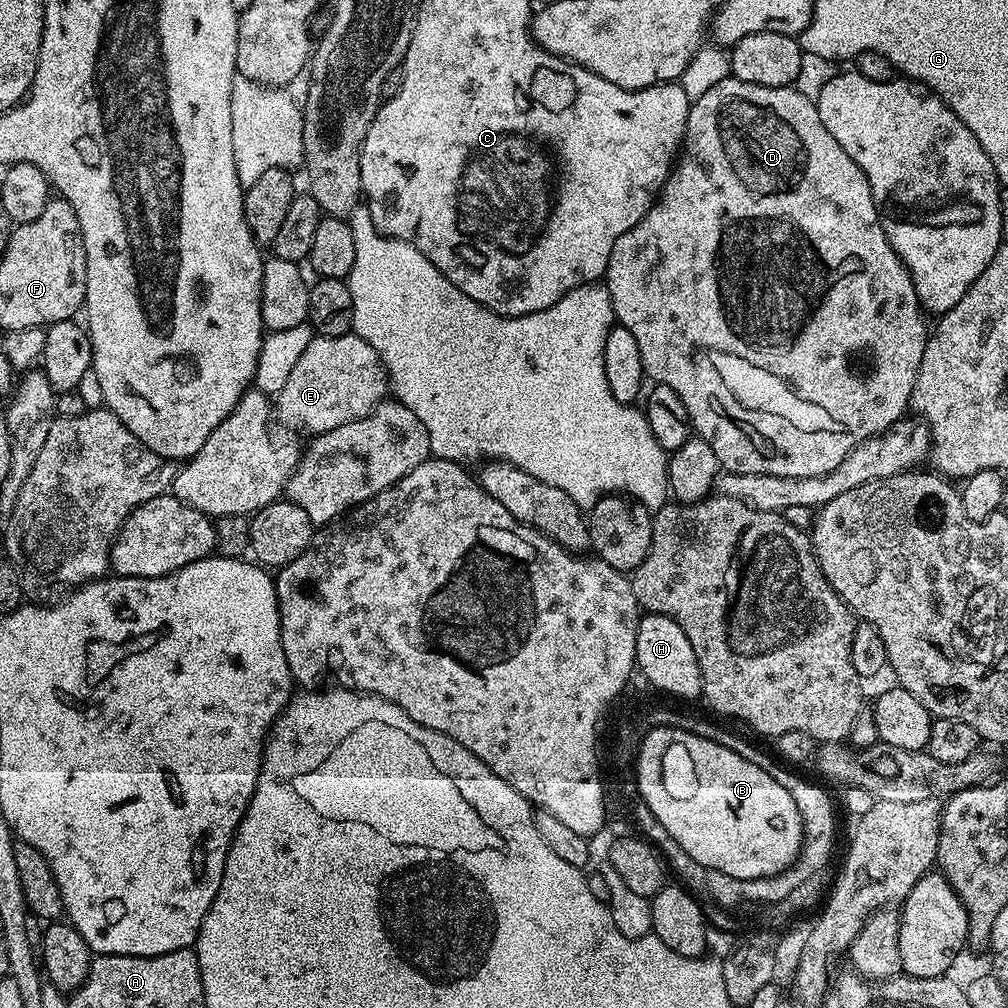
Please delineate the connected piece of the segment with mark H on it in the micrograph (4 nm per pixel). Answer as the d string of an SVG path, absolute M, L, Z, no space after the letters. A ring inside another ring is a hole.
M641 615L636 631L636 668L660 692L692 700L704 691L698 658L694 658L690 638L682 634L682 626L678 626L678 622L665 616Z

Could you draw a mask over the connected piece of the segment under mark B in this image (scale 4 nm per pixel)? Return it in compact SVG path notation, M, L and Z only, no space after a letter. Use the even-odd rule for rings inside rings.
M656 726L651 731L653 732L648 732L640 741L639 751L636 752L634 759L634 782L636 780L637 786L640 787L639 799L653 811L654 817L658 818L658 822L669 831L670 837L674 838L674 841L678 842L696 862L707 870L722 871L724 874L730 874L732 878L742 879L758 879L778 875L795 863L803 844L804 824L794 798L790 796L785 787L780 786L766 770L762 770L753 762L746 761L741 755L727 749L726 746L719 745L718 742L708 741L694 732L679 727Z

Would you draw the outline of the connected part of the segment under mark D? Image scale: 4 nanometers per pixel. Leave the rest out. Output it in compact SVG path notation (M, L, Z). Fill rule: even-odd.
M729 78L718 82L718 86L710 86L710 90L706 90L706 94L702 94L702 98L691 101L688 109L688 121L684 127L682 147L672 171L668 173L668 180L661 188L660 195L656 197L651 210L638 222L638 226L626 230L626 234L622 234L622 238L618 238L618 242L614 242L614 250L610 250L610 262L606 273L606 287L612 299L612 314L615 323L619 327L630 330L630 334L634 334L634 342L638 342L638 354L642 358L645 377L656 384L670 386L670 390L674 390L674 394L678 394L678 398L682 398L682 406L686 406L688 423L694 429L695 435L706 441L714 450L714 454L718 454L721 469L724 472L733 472L734 474L774 474L778 478L814 478L815 476L830 474L830 470L839 466L861 442L889 431L905 419L904 411L906 413L909 411L914 382L918 378L930 335L929 325L928 328L924 325L923 318L925 319L925 317L922 315L918 294L914 290L912 275L906 270L906 266L898 258L898 254L890 246L890 242L882 230L882 222L866 174L862 174L858 162L854 162L854 158L850 158L850 154L846 154L846 150L842 150L842 146L838 146L834 134L830 134L830 130L826 130L813 97L811 95L809 97L803 96L802 93L795 92L796 90L792 86L786 88L754 86L750 82Z

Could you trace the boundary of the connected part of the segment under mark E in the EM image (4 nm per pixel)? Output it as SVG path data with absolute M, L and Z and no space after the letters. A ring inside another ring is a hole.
M316 336L306 346L302 358L294 365L290 378L286 378L286 386L274 397L274 416L280 419L280 424L290 431L319 434L329 432L338 426L346 426L346 422L354 422L358 418L366 418L389 395L390 385L384 364L379 354L360 336Z

